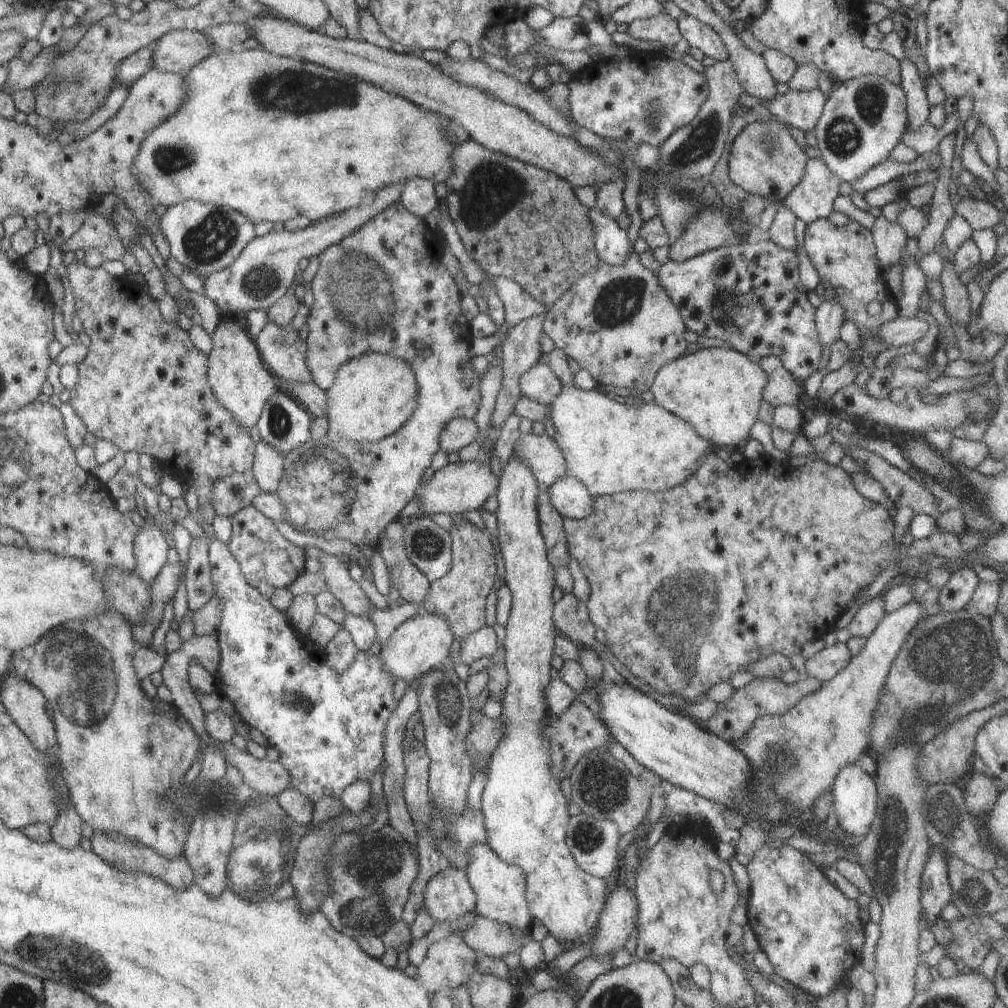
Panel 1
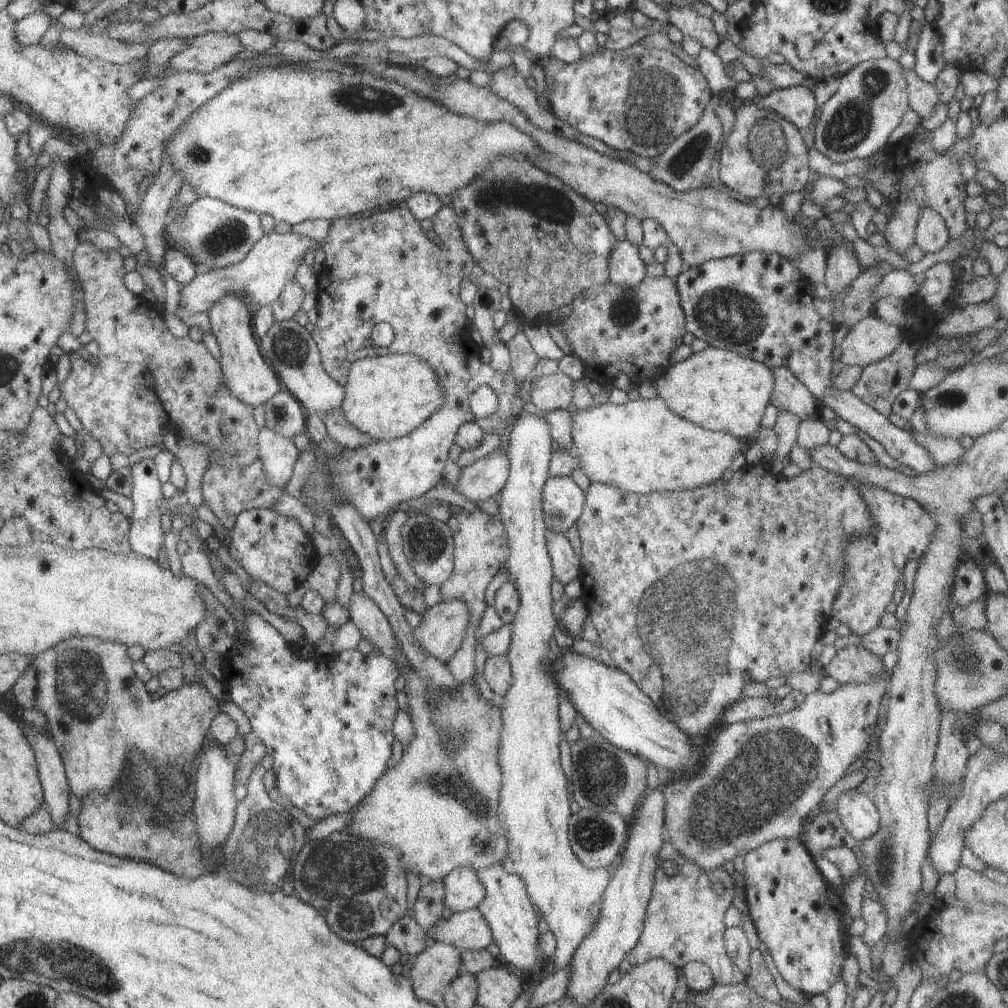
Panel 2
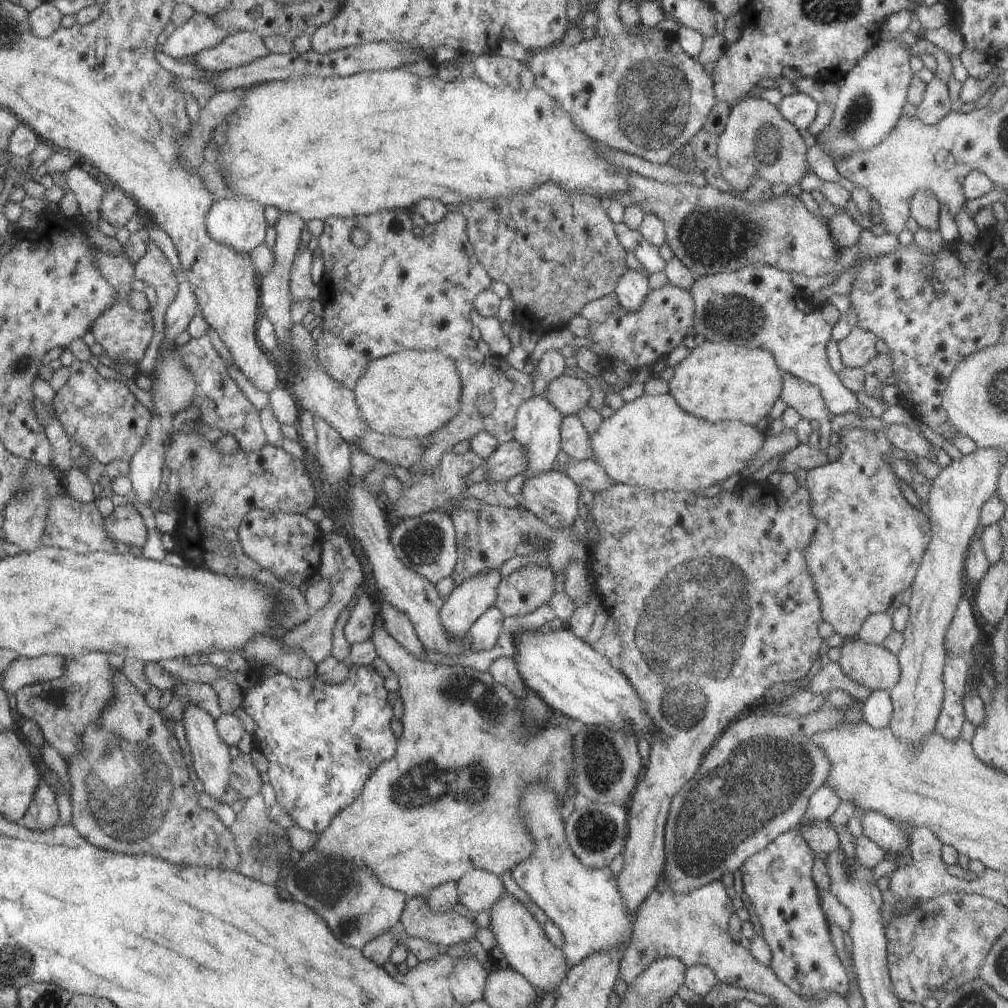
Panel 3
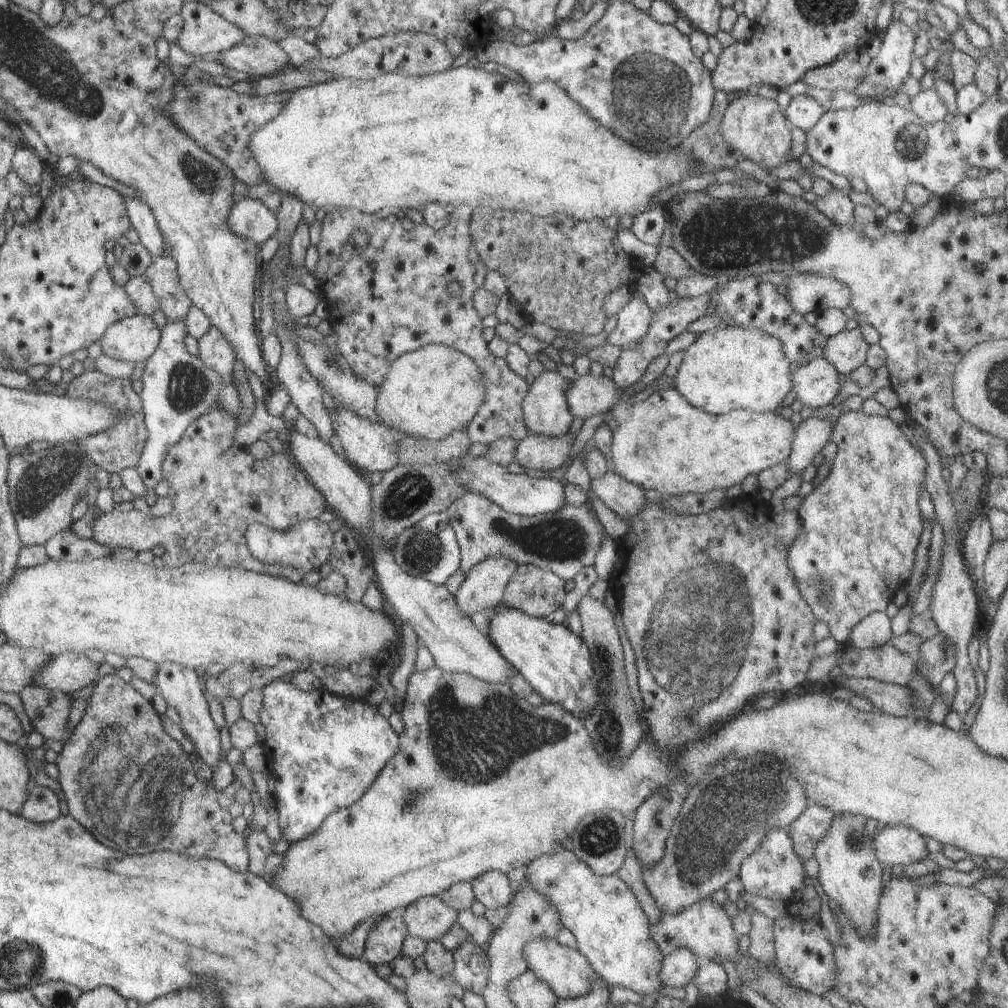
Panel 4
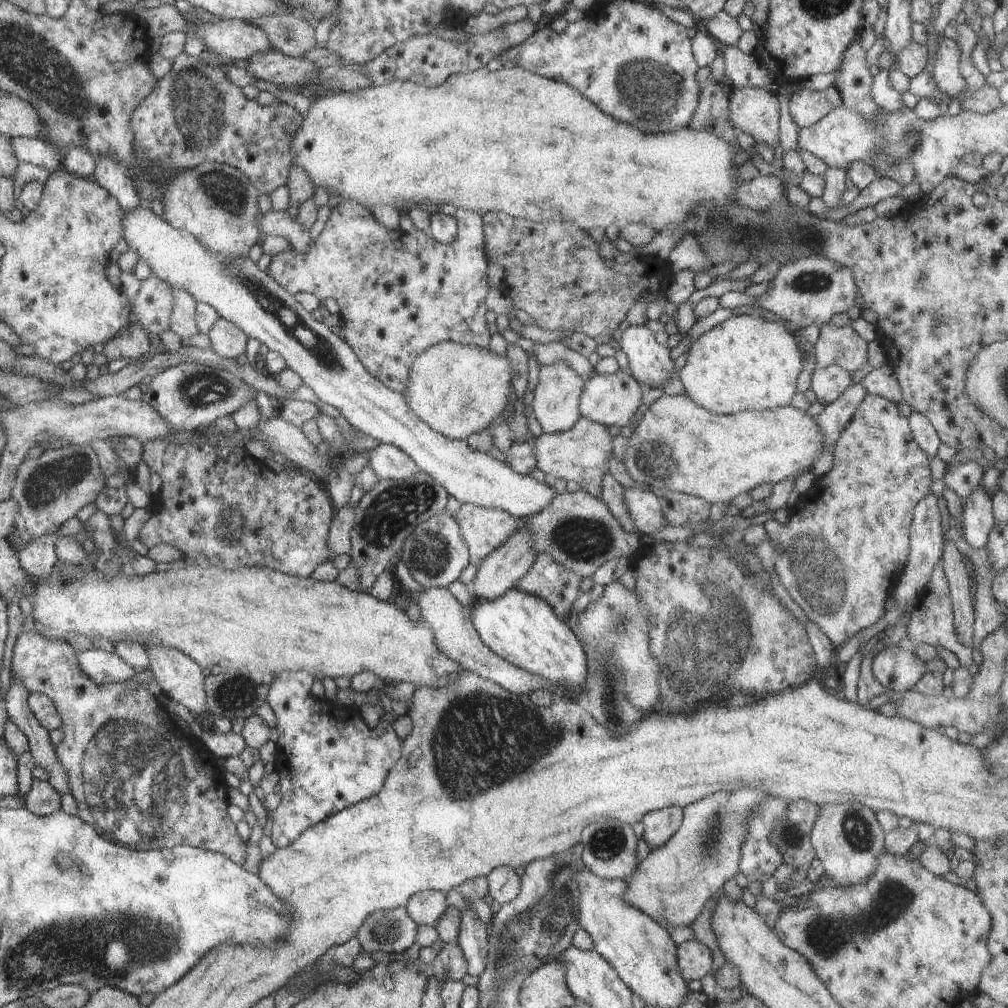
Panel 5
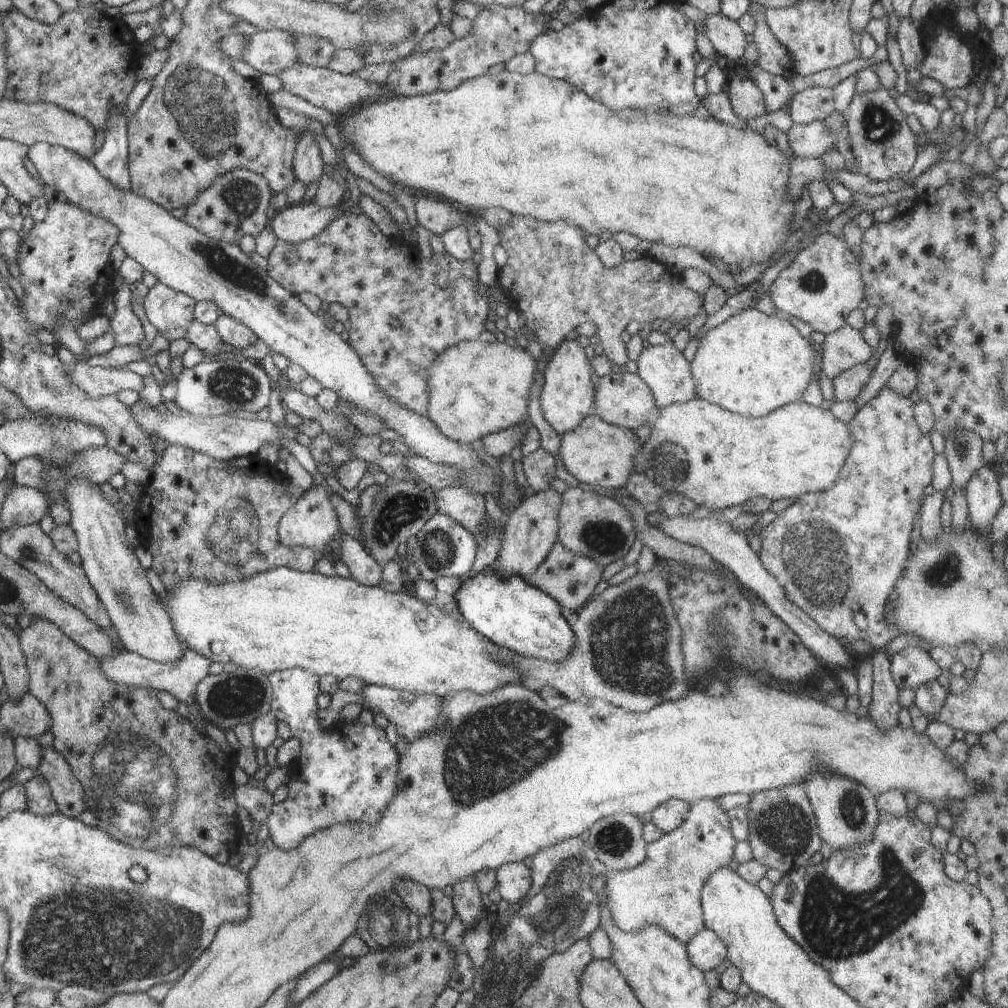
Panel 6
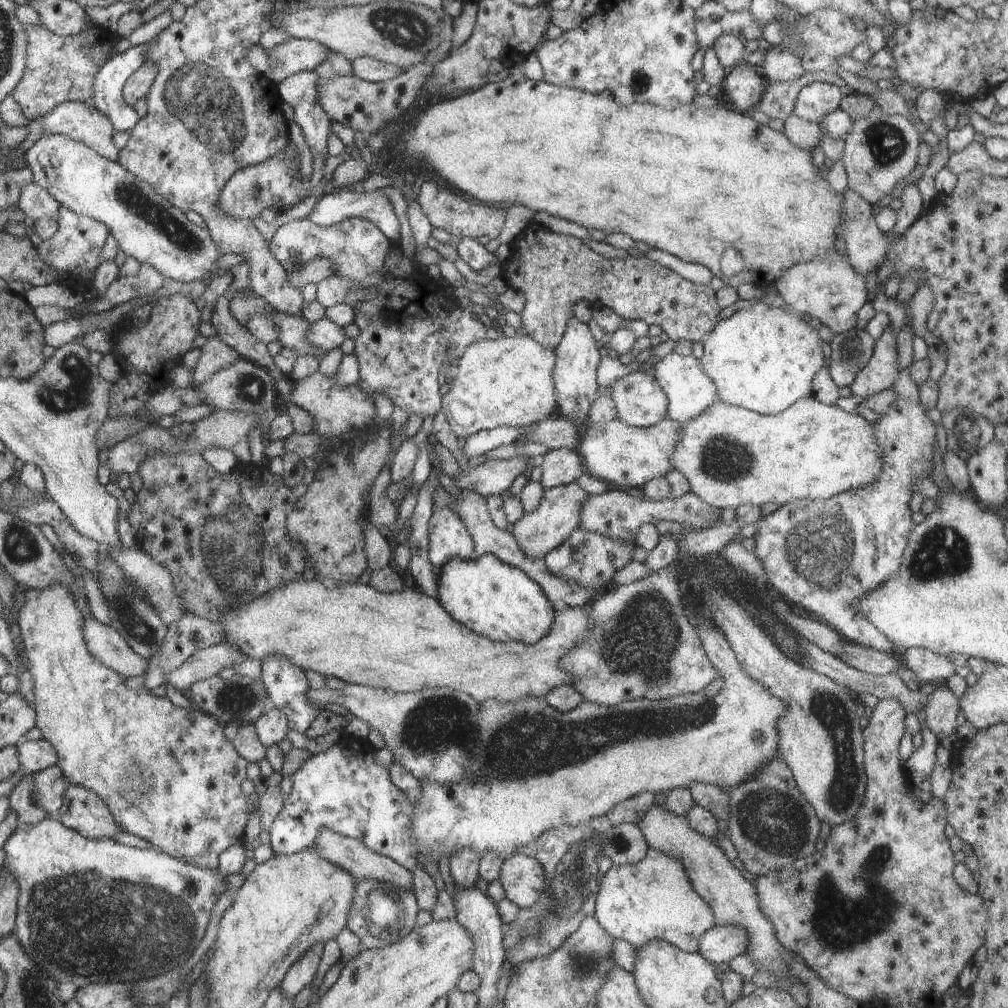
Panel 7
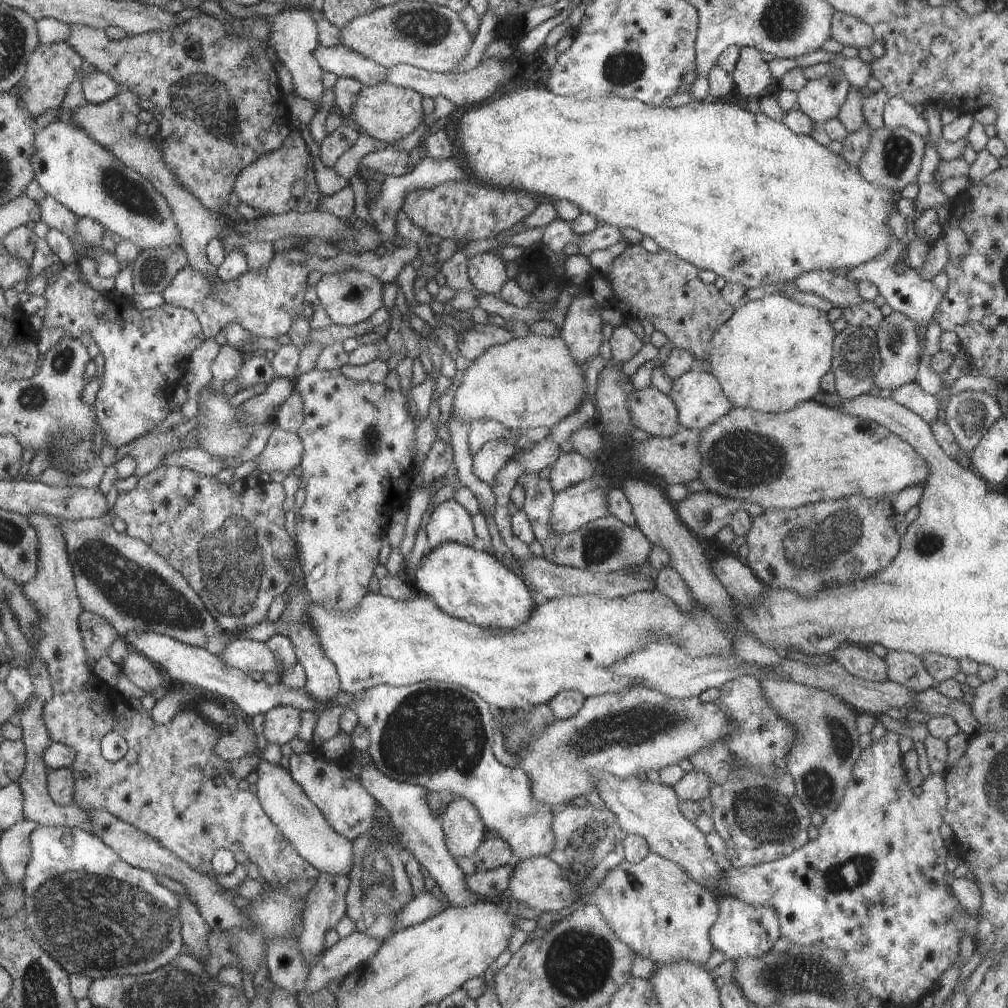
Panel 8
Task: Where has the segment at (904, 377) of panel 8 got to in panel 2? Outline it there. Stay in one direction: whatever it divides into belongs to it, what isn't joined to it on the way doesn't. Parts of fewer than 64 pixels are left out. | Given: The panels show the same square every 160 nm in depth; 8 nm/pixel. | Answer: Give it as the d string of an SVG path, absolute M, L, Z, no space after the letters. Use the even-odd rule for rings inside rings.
M786 367L771 369L774 375L774 390L771 404L779 411L788 411L800 420L816 417L815 396Z

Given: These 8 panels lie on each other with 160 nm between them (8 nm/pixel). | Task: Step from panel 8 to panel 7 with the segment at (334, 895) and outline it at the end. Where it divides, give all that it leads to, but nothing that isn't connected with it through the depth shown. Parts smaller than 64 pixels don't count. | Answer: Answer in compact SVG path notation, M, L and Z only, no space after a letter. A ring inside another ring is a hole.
M318 944L312 950L306 950L306 954L290 966L290 970L286 972L286 976L279 985L280 994L284 998L293 1000L304 986L312 983L320 964L323 949L324 945Z

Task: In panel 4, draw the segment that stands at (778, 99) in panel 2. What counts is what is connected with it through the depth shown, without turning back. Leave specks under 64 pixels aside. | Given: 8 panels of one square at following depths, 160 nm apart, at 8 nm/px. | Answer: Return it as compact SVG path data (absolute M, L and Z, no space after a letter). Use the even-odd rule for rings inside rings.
M805 94L792 97L783 112L791 127L798 127L808 132L822 118L826 109L826 106Z

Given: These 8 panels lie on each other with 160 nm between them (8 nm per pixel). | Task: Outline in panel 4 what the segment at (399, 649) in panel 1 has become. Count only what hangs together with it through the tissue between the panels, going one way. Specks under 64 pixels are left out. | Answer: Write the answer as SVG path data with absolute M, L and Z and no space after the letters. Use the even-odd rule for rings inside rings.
M493 556L471 568L456 592L455 599L459 609L470 616L474 612L491 612L504 600L506 585L516 572L513 560L503 556Z

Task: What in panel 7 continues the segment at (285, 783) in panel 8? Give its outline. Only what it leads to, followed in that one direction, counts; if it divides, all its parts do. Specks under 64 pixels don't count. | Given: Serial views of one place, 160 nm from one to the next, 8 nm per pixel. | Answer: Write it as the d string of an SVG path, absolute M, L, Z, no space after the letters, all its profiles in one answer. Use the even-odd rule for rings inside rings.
M322 828L320 834L318 834L318 838L314 840L313 848L318 850L320 858L324 858L324 860L328 860L332 864L338 864L338 868L342 866L342 870L350 872L358 880L366 879L378 880L378 882L390 882L391 884L400 886L400 888L404 888L404 890L410 890L414 894L414 884L412 883L412 874L410 871L394 862L392 858L372 852L372 850L369 850L358 840Z

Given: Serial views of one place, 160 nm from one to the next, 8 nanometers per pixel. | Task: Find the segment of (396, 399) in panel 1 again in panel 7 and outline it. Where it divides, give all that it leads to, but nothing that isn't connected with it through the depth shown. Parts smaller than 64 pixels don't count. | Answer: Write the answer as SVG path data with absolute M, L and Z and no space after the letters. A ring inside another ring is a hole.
M527 335L472 342L450 374L450 390L441 399L442 413L458 438L494 428L526 427L556 415L552 382L556 354Z

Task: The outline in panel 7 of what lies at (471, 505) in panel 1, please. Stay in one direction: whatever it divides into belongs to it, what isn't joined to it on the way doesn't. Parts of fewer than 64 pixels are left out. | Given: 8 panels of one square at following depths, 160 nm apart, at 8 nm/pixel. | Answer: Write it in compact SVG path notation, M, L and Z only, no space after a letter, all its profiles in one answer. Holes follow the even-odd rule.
M616 419L596 424L585 423L579 435L580 444L576 452L585 472L610 484L614 489L641 489L644 482L649 482L652 478L665 478L673 470L670 466L670 454L672 450L676 450L680 428L678 423L670 419L647 428L632 427Z

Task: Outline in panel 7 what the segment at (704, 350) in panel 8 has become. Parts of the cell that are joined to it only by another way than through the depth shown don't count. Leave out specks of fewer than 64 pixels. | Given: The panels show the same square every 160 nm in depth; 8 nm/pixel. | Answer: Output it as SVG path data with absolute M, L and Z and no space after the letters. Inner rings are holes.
M532 221L511 245L513 255L503 264L502 277L526 300L521 313L524 332L546 350L557 350L568 322L575 317L573 306L581 301L589 302L592 308L610 308L624 319L637 319L648 325L660 326L674 343L678 340L702 342L718 322L721 309L716 304L716 292L711 285L694 285L646 255L610 260L590 250L584 240L551 232L536 221Z

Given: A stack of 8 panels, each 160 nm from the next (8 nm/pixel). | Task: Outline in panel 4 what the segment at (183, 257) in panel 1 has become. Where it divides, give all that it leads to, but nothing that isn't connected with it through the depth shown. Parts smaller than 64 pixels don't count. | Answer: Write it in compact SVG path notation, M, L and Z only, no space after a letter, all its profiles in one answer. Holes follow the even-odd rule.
M244 197L232 207L228 220L232 232L242 235L256 245L262 245L268 238L276 236L277 216L258 199Z

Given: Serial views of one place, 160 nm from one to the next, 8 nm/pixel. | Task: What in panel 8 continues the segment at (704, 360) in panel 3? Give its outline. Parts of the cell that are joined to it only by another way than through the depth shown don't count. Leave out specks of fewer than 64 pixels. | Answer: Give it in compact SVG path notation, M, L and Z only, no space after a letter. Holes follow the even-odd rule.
M772 294L770 296L765 296L762 300L751 300L748 304L744 304L740 308L733 310L732 316L729 320L726 320L719 328L716 330L714 336L711 336L710 344L710 356L708 356L708 363L710 365L710 374L716 378L718 384L722 388L726 397L732 402L732 406L744 408L754 408L758 412L766 413L780 413L793 410L798 404L802 402L807 402L808 400L813 400L814 396L821 391L820 380L828 370L831 370L831 359L832 350L835 337L837 336L832 328L832 323L828 320L826 313L821 312L817 309L812 309L811 307L806 307L794 302L789 297L783 296L782 294Z

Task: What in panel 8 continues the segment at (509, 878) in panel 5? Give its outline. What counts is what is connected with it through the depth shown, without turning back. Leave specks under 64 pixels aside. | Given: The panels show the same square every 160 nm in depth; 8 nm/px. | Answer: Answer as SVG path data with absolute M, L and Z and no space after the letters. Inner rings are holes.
M548 857L528 858L521 860L514 866L512 874L510 874L509 889L514 899L521 906L531 908L532 911L551 912L558 914L564 908L574 904L578 898L582 898L578 894L578 890L574 890L574 886L570 882L566 882L562 870L550 860Z

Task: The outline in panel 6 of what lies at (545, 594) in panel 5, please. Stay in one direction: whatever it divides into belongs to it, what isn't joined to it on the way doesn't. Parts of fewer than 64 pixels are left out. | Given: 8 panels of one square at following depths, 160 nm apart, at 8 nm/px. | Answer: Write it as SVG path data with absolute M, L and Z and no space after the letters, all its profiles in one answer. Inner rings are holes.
M556 542L546 560L536 569L529 583L549 594L560 606L570 610L580 609L594 594L601 581L605 566L582 553L571 553L562 543Z

